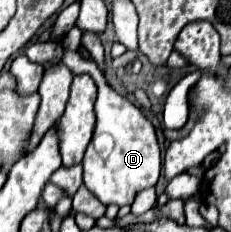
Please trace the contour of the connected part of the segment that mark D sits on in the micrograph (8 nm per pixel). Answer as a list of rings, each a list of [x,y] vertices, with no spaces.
[[[65,50],[63,64],[71,66],[71,70],[75,74],[87,72],[89,76],[93,76],[93,80],[95,80],[95,84],[99,88],[99,96],[97,96],[97,102],[95,102],[95,112],[97,112],[95,134],[107,132],[115,140],[115,146],[113,146],[113,150],[111,150],[111,154],[107,158],[103,158],[93,148],[93,144],[89,144],[89,148],[85,152],[85,158],[81,162],[81,166],[83,166],[83,184],[105,206],[109,206],[109,204],[117,204],[117,206],[131,204],[135,200],[135,196],[143,188],[155,186],[157,180],[159,180],[161,148],[159,148],[159,142],[157,142],[157,136],[155,136],[155,128],[141,114],[141,110],[135,104],[131,104],[125,96],[119,96],[113,88],[107,86],[105,76],[101,74],[101,70],[97,68],[97,64],[93,60],[83,60],[75,50]]]

